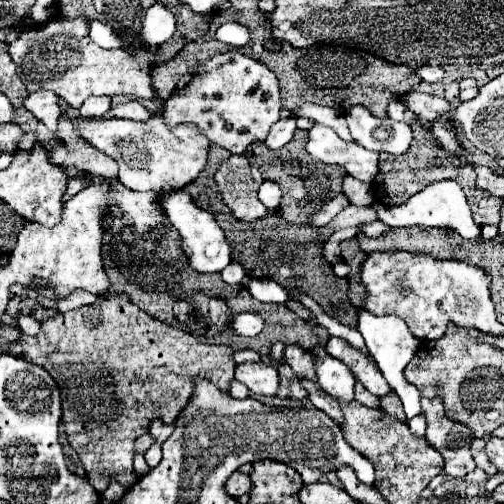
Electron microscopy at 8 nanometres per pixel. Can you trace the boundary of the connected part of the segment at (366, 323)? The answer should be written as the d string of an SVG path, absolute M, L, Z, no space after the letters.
M367 310L359 312L359 326L357 326L357 330L365 338L365 344L367 344L369 352L371 352L373 360L377 362L381 374L385 376L389 386L395 390L395 394L401 398L407 420L411 420L413 416L421 414L421 404L419 404L421 396L419 396L417 388L413 384L409 384L405 380L405 376L403 376L405 366L409 364L409 360L415 356L415 352L419 348L419 338L415 338L411 334L411 330L405 326L405 322L401 318L397 318L397 316L381 316L381 318L377 318L377 316L369 314Z

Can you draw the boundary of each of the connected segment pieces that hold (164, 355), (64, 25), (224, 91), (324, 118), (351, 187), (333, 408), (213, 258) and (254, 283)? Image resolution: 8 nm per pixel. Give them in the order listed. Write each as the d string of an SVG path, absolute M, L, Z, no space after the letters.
M119 294L119 296L109 298L109 300L107 300L107 298L97 298L95 304L77 308L77 310L67 312L67 314L61 314L61 312L59 312L57 316L53 316L53 318L41 322L41 330L39 330L37 336L25 336L25 334L23 334L21 340L19 340L19 344L21 344L21 356L25 356L27 362L31 362L31 364L43 366L43 368L51 374L51 378L57 382L57 386L59 386L59 390L61 390L61 400L63 400L63 430L65 430L65 434L67 434L67 440L69 440L71 448L79 454L79 458L83 466L85 466L88 482L99 494L107 489L109 482L111 482L113 478L117 478L117 482L119 482L125 490L127 490L129 486L133 486L133 482L137 482L137 476L133 474L133 456L135 456L135 452L133 452L133 442L135 442L141 434L145 434L145 432L149 430L149 426L151 426L153 420L163 420L163 424L175 422L175 418L179 416L181 408L183 408L183 406L189 402L189 398L191 398L191 392L193 392L193 374L195 374L195 376L203 376L203 378L207 378L207 380L213 380L221 390L229 390L229 382L233 380L233 370L235 370L235 362L233 362L233 358L231 358L231 356L233 356L233 350L231 350L231 348L227 348L227 346L209 346L209 344L197 342L189 332L183 332L183 330L179 330L179 328L173 328L173 326L169 326L169 324L165 324L165 322L161 322L161 320L157 320L157 318L145 314L143 310L139 310L135 304L131 304L131 302L125 298L125 294Z
M87 18L49 20L37 28L25 30L21 38L7 42L7 52L17 64L17 74L29 92L51 90L71 108L79 108L87 96L131 94L153 100L151 86L151 54L147 50L105 50L89 38Z
M215 54L207 62L191 66L179 80L165 102L163 118L169 128L177 124L195 124L209 138L209 142L243 154L251 144L263 142L269 128L279 120L281 98L277 76L261 62L241 54Z
M305 104L305 106L299 108L297 116L307 116L307 118L315 120L317 124L325 124L325 126L333 128L343 140L353 140L347 126L345 126L345 118L339 110L323 108L323 106L317 106L317 104Z
M347 176L343 182L343 194L349 198L349 204L355 204L355 206L371 206L373 204L371 186L365 182L359 182L351 176Z
M303 380L301 384L303 384L303 388L309 392L309 400L311 400L311 404L313 404L315 408L323 410L329 418L333 418L333 420L337 422L337 426L343 426L343 412L341 412L341 408L339 408L339 402L337 402L333 396L325 394L315 382Z
M177 192L171 194L161 208L167 212L171 224L177 228L179 236L181 236L181 248L189 258L189 264L193 266L195 272L199 274L213 274L213 272L221 272L229 262L231 262L231 246L225 240L223 230L217 226L213 214L197 208L193 204L193 200L189 198L187 192Z
M249 278L247 280L247 288L249 288L251 296L255 300L259 300L259 302L277 302L277 304L285 302L285 288L279 286L275 280Z

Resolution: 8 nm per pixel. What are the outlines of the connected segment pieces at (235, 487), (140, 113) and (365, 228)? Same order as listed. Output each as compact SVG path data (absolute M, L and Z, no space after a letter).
M233 472L227 482L225 482L225 492L231 498L241 498L243 494L247 494L251 488L251 480L249 474L241 474L241 472Z
M127 102L127 104L119 104L117 110L111 110L117 118L125 118L125 120L135 120L135 122L147 122L153 114L139 102Z
M375 220L375 222L371 222L371 224L361 224L361 226L359 226L359 230L361 230L365 236L371 236L371 238L379 238L381 234L385 234L387 226L385 226L383 222Z

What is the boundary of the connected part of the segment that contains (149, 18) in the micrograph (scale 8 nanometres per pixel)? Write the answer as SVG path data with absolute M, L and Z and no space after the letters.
M153 4L145 18L143 18L143 28L141 28L141 40L147 42L149 46L159 46L167 42L175 32L175 16L171 14L169 8L163 4Z

